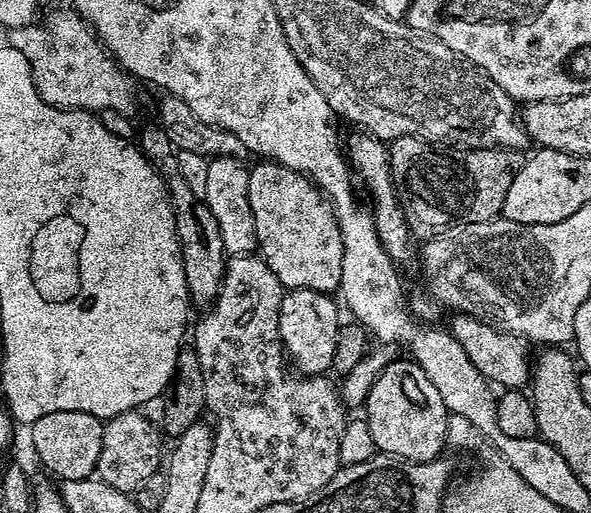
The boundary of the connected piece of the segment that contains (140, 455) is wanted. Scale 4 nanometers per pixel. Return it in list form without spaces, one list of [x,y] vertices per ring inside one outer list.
[[[135,410],[113,416],[111,420],[103,423],[102,429],[104,438],[96,472],[108,486],[132,494],[140,486],[144,486],[144,482],[148,482],[148,478],[152,478],[152,474],[156,474],[163,467],[163,433],[160,431],[159,425],[153,424],[141,411]]]

